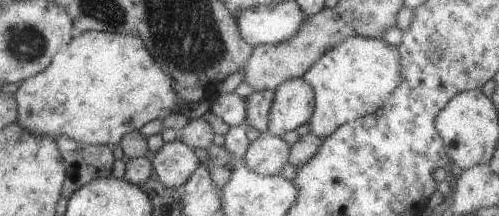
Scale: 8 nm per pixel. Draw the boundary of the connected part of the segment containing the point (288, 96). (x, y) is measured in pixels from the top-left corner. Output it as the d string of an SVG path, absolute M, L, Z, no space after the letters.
M303 78L281 83L269 113L268 134L283 136L311 120L314 113L314 91Z

